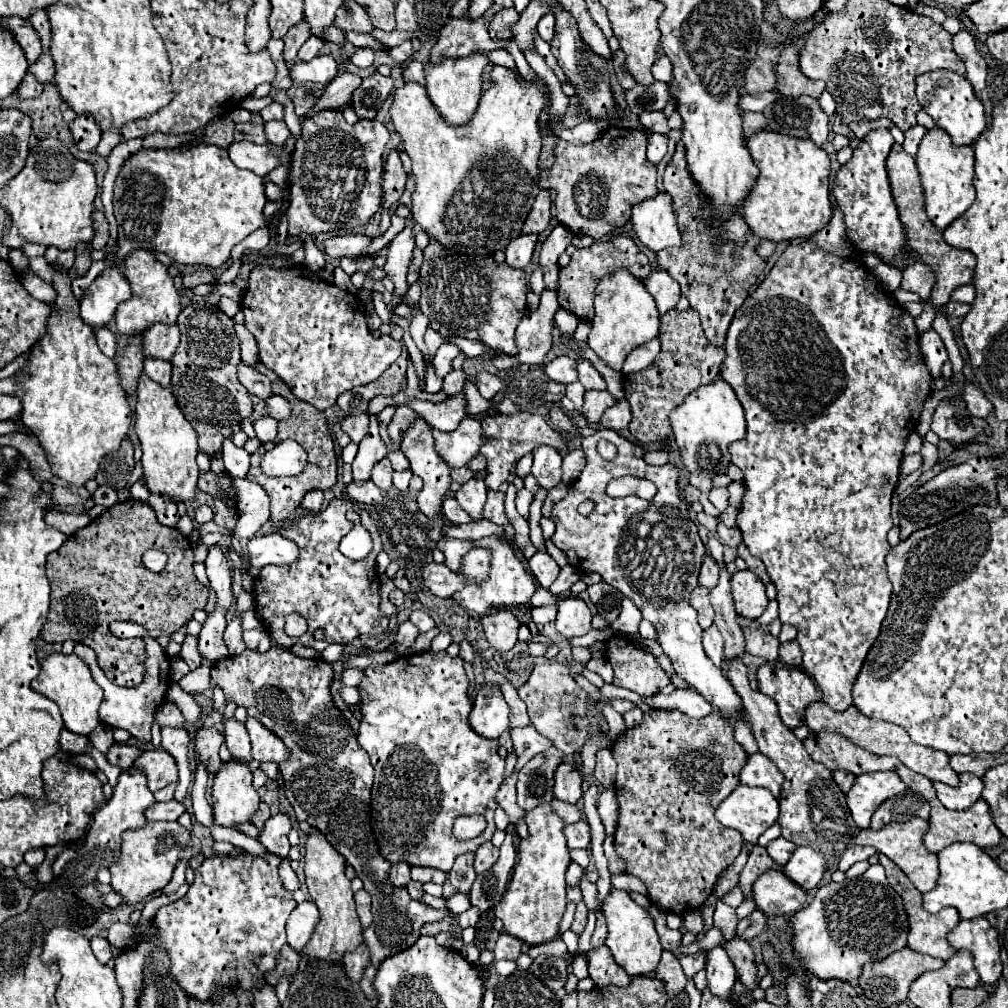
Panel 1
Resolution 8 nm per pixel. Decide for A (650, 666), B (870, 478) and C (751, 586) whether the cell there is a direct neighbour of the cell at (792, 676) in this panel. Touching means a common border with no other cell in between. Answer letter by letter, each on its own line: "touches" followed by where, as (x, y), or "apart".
A: apart
B: touches (810, 676)
C: apart

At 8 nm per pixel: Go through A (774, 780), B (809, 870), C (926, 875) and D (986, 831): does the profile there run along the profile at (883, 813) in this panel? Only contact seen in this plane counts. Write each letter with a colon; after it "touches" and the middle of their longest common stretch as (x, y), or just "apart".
A: apart
B: apart
C: touches (898, 822)
D: touches (930, 809)

